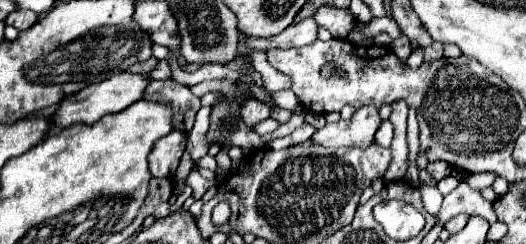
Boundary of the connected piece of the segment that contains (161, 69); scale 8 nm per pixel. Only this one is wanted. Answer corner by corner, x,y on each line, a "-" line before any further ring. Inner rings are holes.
159,60
151,72
151,80
167,80
167,78
171,78
171,68
165,60

